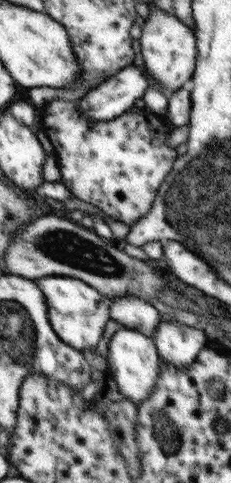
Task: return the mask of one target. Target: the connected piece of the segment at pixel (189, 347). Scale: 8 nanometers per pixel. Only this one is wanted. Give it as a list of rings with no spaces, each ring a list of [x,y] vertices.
[[[172,319],[161,320],[152,338],[160,357],[177,369],[186,368],[195,361],[208,340],[204,330],[188,327]]]

